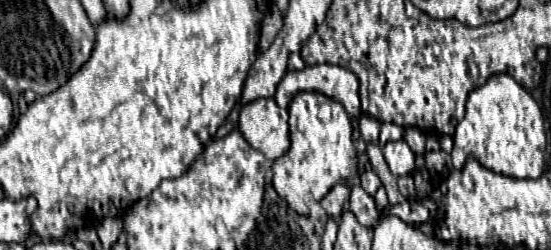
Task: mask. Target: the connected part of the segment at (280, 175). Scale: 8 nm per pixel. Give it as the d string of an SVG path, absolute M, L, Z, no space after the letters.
M301 92L289 104L291 148L273 162L271 184L275 192L297 214L309 214L309 198L321 200L339 180L349 180L357 172L357 152L351 138L351 118L345 108L321 94Z

